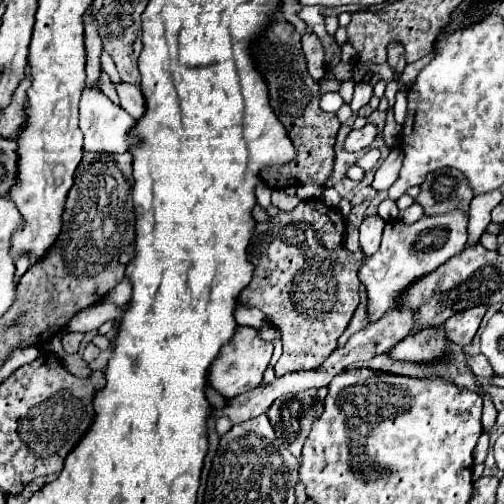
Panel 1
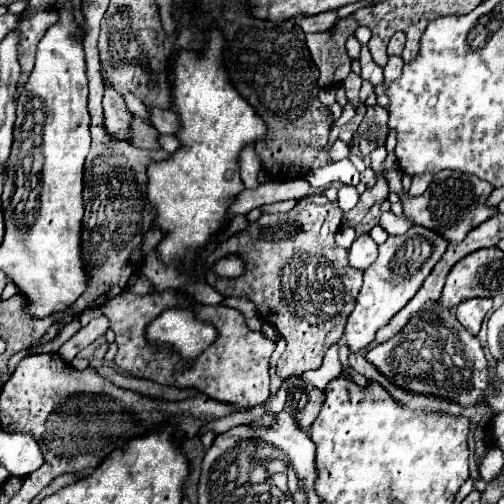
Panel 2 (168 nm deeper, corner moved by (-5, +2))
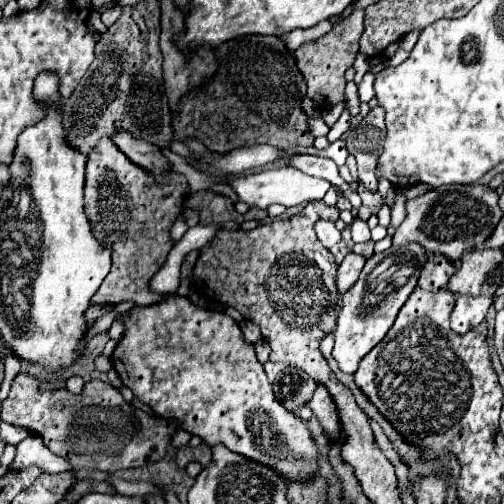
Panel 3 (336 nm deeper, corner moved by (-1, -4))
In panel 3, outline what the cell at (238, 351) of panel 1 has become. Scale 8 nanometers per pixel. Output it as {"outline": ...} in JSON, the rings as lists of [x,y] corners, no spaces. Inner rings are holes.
{"outline":[[[170,295],[156,305],[134,307],[120,319],[126,325],[126,333],[112,353],[112,365],[122,383],[132,389],[132,393],[158,417],[176,421],[178,429],[184,429],[190,435],[198,435],[208,447],[222,443],[230,451],[246,455],[246,459],[274,467],[274,471],[278,471],[278,475],[282,475],[282,479],[288,483],[314,479],[320,455],[310,429],[300,421],[300,417],[286,411],[276,401],[262,363],[256,359],[254,347],[244,341],[242,331],[232,317],[196,307],[186,297]]]}

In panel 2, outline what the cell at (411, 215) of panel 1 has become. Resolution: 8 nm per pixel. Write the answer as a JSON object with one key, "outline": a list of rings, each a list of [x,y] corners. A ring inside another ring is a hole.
{"outline":[[[386,211],[386,213],[382,213],[382,217],[380,217],[380,225],[382,225],[390,235],[404,235],[404,233],[412,227],[412,221],[406,219],[406,215],[394,215],[392,211]]]}

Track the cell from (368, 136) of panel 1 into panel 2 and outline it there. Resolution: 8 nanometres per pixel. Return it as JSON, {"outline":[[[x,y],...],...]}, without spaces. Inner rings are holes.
{"outline":[[[338,139],[338,141],[332,145],[332,149],[330,149],[332,161],[344,159],[344,157],[348,157],[348,153],[350,153],[350,145],[348,145],[346,141],[340,141],[340,139]]]}

